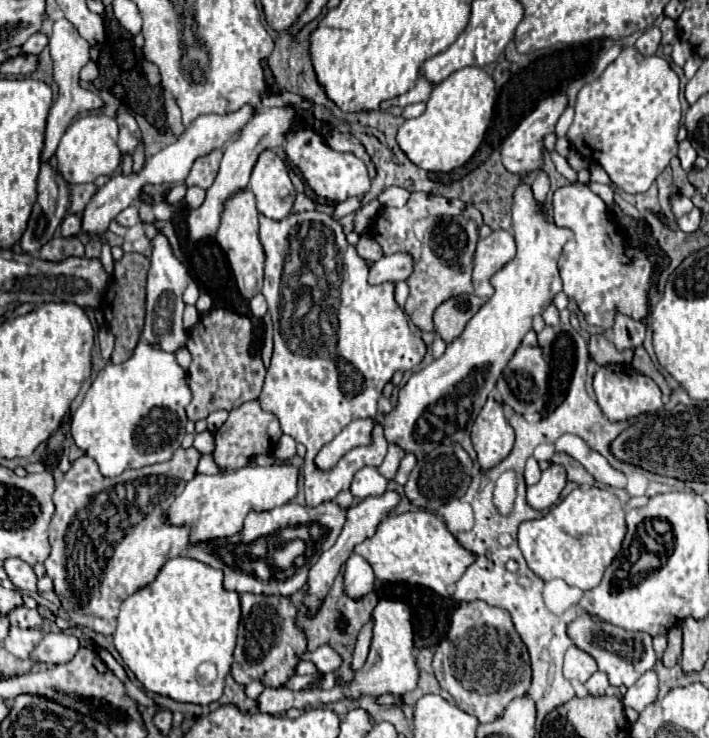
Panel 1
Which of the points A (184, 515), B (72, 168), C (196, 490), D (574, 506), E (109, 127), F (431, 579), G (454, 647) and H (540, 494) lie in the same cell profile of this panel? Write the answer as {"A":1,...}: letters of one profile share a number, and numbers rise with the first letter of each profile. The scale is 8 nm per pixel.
{"A":1,"B":2,"C":1,"D":3,"E":2,"F":4,"G":5,"H":6}

